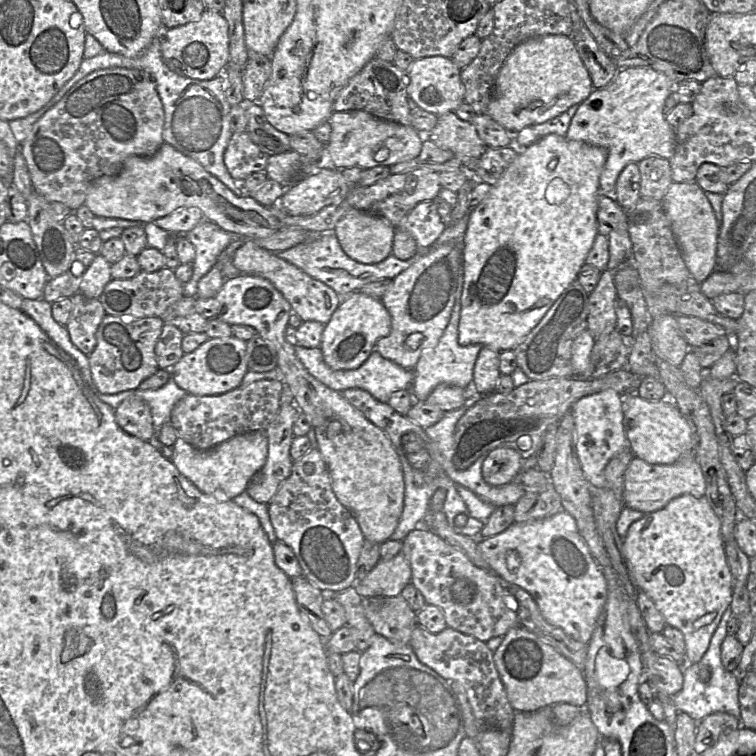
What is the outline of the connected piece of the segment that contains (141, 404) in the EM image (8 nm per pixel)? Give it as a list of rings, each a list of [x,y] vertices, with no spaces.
[[[131,396],[114,409],[119,427],[127,434],[143,441],[154,441],[155,427],[148,405],[139,397]]]

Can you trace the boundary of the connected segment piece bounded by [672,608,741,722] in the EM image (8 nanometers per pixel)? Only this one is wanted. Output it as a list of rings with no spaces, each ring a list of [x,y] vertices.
[[[728,608],[722,615],[720,623],[713,633],[709,647],[702,659],[697,663],[686,663],[682,666],[683,686],[672,698],[678,712],[688,714],[696,722],[717,712],[726,712],[741,720],[738,701],[739,675],[736,672],[727,671],[721,662],[721,644],[728,635],[727,623],[731,616],[732,612]]]

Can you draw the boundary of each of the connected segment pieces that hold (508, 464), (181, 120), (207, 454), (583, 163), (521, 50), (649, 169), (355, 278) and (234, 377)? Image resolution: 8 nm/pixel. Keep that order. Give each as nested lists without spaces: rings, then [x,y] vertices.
[[[512,448],[491,450],[482,463],[482,476],[486,483],[499,486],[513,481],[522,468],[521,455]]]
[[[160,36],[154,37],[148,48],[137,57],[127,58],[103,50],[102,53],[93,58],[83,58],[77,72],[47,104],[24,118],[8,122],[18,144],[20,145],[26,139],[35,122],[56,105],[78,81],[93,71],[108,68],[137,69],[148,73],[155,84],[163,105],[165,121],[162,136],[164,142],[197,161],[235,195],[248,195],[242,188],[242,181],[233,179],[224,164],[224,152],[233,134],[230,128],[230,110],[232,106],[230,106],[226,98],[227,70],[220,71],[211,80],[198,80],[175,73],[163,61]]]
[[[266,430],[235,435],[208,450],[199,450],[182,438],[177,438],[171,449],[173,464],[200,491],[228,499],[233,499],[247,489],[252,477],[266,463],[267,457],[268,437]]]
[[[549,134],[532,145],[519,149],[519,154],[500,179],[491,186],[486,197],[475,207],[470,208],[467,229],[463,239],[463,289],[461,312],[458,325],[458,342],[462,346],[481,344],[497,351],[514,350],[525,336],[540,322],[563,291],[577,279],[581,267],[586,263],[597,229],[597,197],[599,178],[607,159],[607,150],[582,141],[569,140],[565,136]]]
[[[545,35],[518,44],[502,65],[488,105],[488,115],[502,127],[517,133],[529,125],[546,122],[575,104],[580,104],[593,91],[590,74],[569,36]]]
[[[651,155],[639,161],[638,165],[641,197],[662,201],[673,182],[670,160]]]
[[[334,231],[309,232],[304,242],[290,249],[273,253],[285,261],[297,266],[309,276],[325,283],[340,296],[349,295],[354,291],[360,290],[365,284],[383,278],[393,279],[421,257],[421,250],[419,250],[415,256],[408,260],[400,260],[393,254],[390,254],[378,263],[360,263],[351,259],[343,251]]]
[[[231,335],[209,338],[194,351],[184,353],[180,360],[171,367],[171,377],[189,394],[220,395],[240,386],[247,371],[246,341]]]

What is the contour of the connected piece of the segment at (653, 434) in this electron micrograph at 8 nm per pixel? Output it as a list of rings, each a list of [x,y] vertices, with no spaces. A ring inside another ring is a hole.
[[[621,394],[622,411],[624,414],[624,430],[630,441],[633,454],[650,464],[673,464],[683,455],[695,454],[696,435],[677,406],[669,400],[648,401],[638,394]]]

